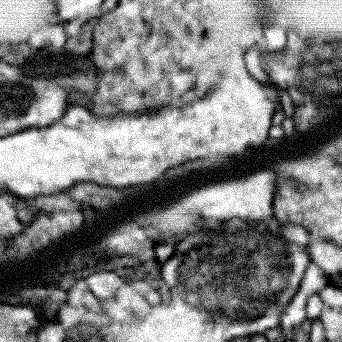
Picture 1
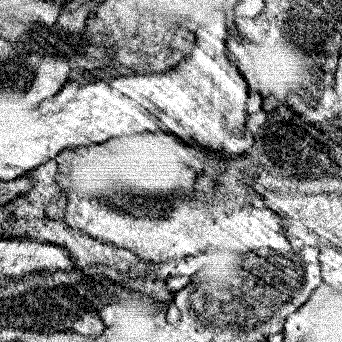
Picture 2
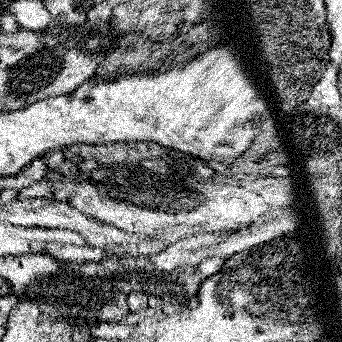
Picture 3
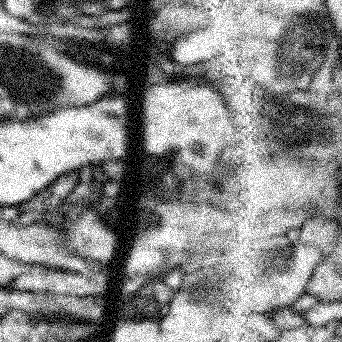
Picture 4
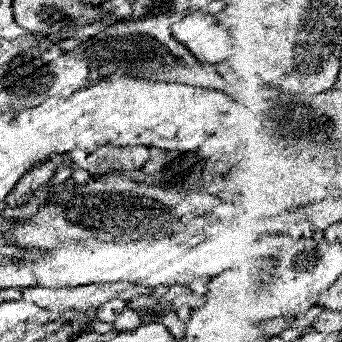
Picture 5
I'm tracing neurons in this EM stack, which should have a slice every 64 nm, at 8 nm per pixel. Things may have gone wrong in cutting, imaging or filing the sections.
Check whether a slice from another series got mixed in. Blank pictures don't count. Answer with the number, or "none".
none

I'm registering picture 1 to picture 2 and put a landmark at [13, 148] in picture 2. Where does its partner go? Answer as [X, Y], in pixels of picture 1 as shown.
[26, 161]

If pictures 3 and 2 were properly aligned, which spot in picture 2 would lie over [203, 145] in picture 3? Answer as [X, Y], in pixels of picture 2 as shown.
[196, 141]

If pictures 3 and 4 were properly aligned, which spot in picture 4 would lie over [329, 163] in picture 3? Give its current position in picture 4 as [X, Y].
[320, 159]

